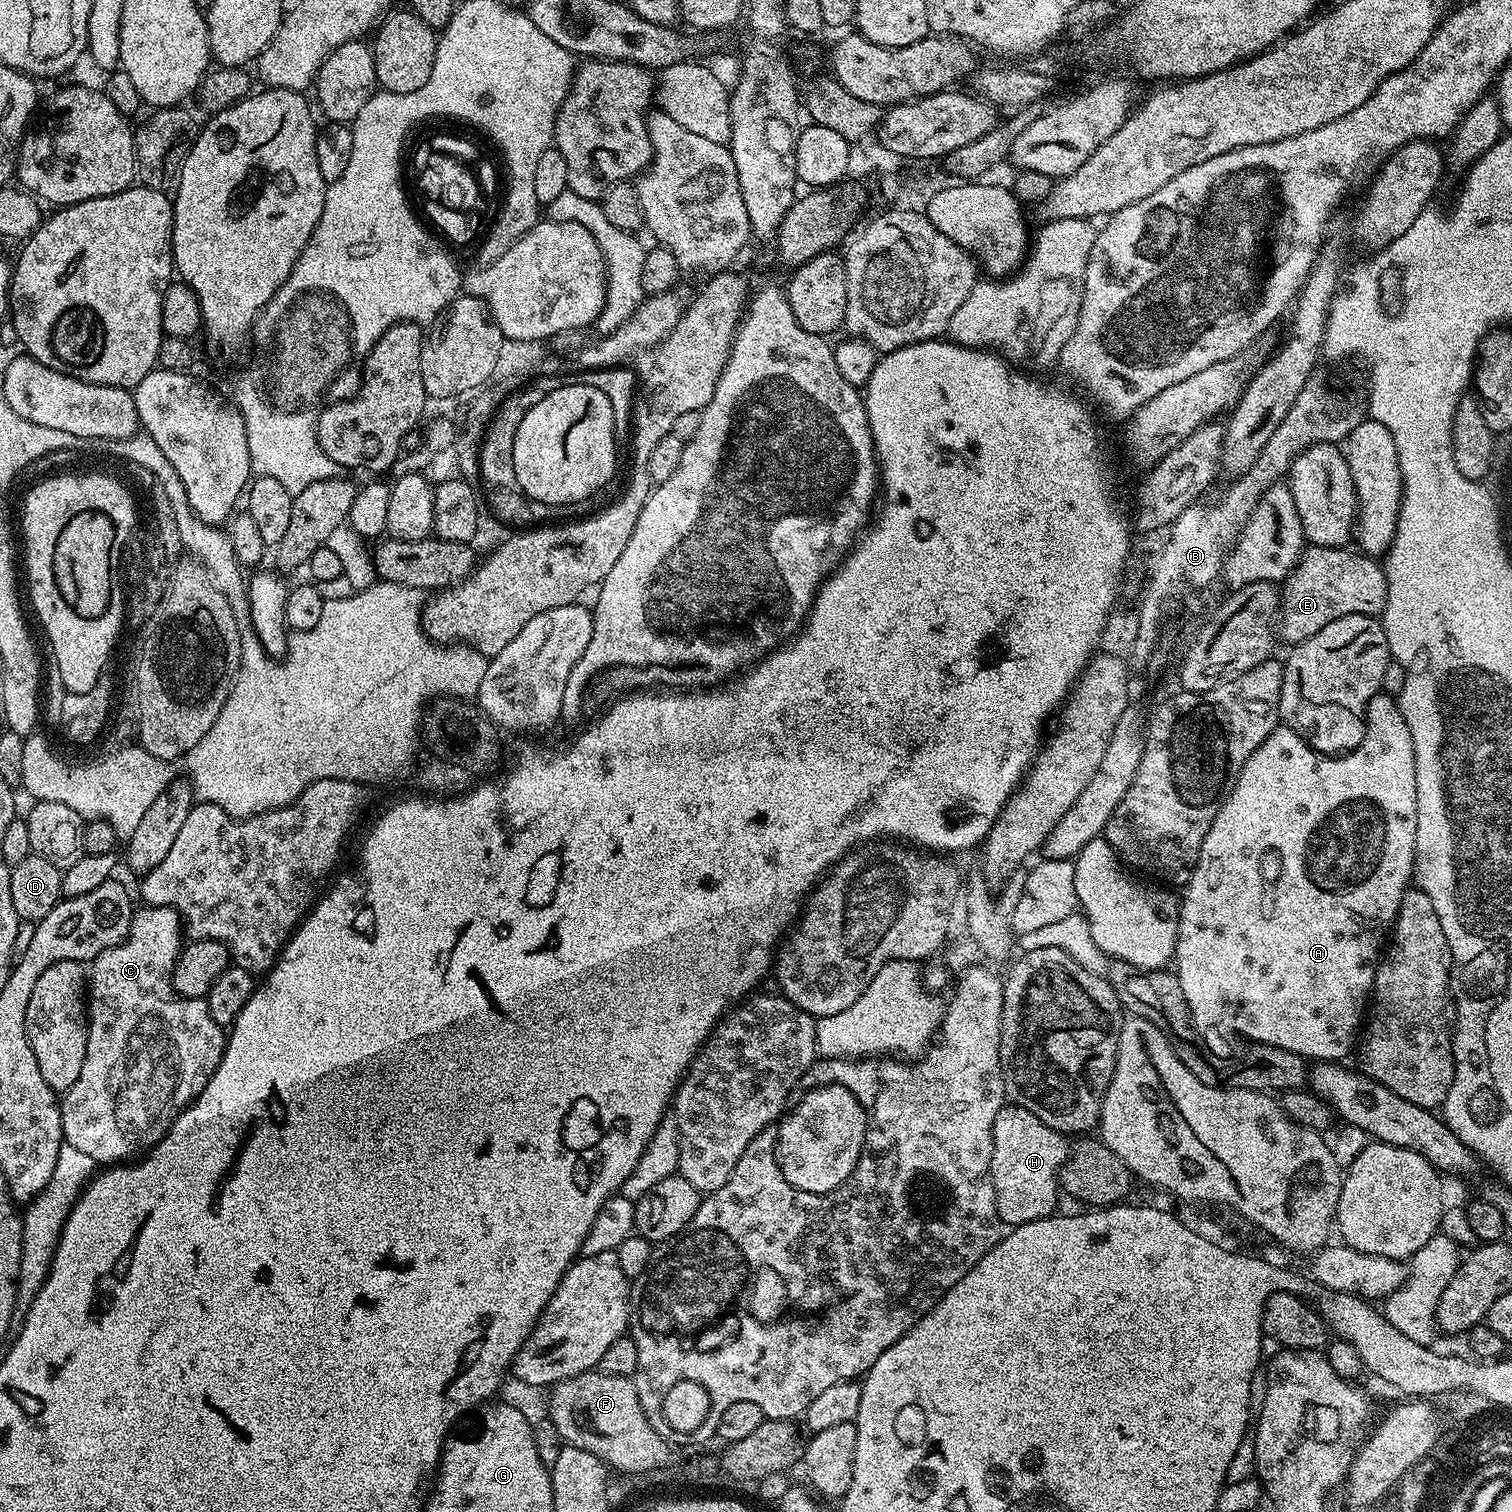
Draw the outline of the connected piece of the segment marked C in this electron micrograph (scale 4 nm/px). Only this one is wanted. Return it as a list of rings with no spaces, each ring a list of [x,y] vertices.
[[[140,906],[132,913],[128,937],[118,946],[106,949],[91,961],[90,975],[86,980],[86,1011],[88,1014],[88,1041],[86,1042],[86,1062],[82,1062],[82,1074],[78,1074],[78,1082],[70,1086],[63,1093],[60,1100],[60,1117],[62,1118],[62,1130],[64,1131],[64,1143],[82,1150],[90,1158],[94,1158],[97,1165],[115,1166],[121,1162],[131,1161],[139,1157],[141,1153],[157,1144],[170,1130],[172,1121],[176,1119],[176,1113],[181,1108],[188,1107],[195,1100],[196,1095],[206,1086],[206,1082],[214,1074],[218,1062],[224,1053],[226,1032],[210,1018],[207,999],[191,1000],[180,996],[172,989],[172,971],[176,965],[176,959],[180,957],[182,947],[182,921],[180,915],[173,908],[166,906]]]

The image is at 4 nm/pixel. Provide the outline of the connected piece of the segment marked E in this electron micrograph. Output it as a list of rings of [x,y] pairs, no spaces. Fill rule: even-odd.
[[[1305,547],[1295,570],[1282,582],[1278,636],[1288,646],[1301,644],[1306,638],[1318,634],[1322,626],[1346,618],[1346,614],[1379,617],[1383,613],[1388,603],[1388,583],[1383,567],[1377,561],[1375,564],[1371,555],[1348,551],[1347,547]]]

